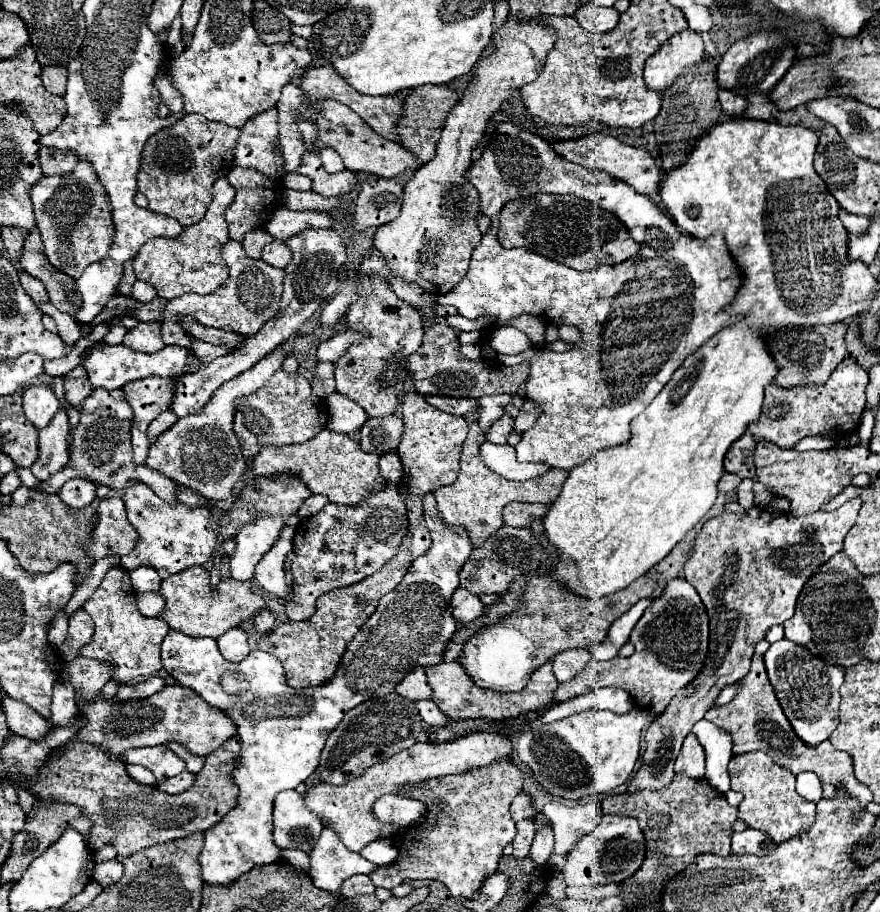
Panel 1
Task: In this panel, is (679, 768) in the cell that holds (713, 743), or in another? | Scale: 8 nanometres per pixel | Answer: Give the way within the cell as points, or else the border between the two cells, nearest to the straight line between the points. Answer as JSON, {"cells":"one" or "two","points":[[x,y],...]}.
{"cells":"two","points":[[691,733],[694,733],[696,735],[698,742],[700,742],[700,744],[704,747],[705,750],[704,778]]}

